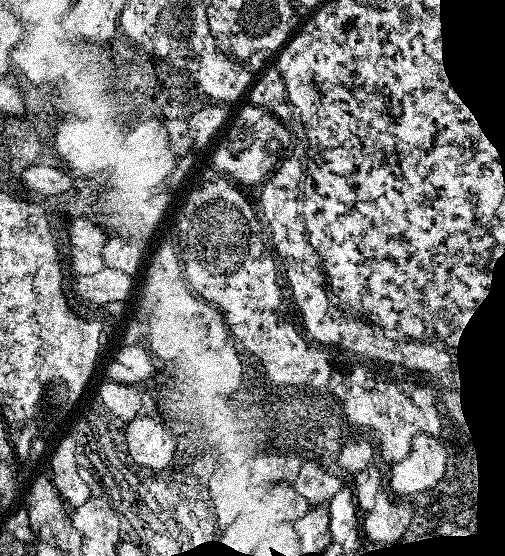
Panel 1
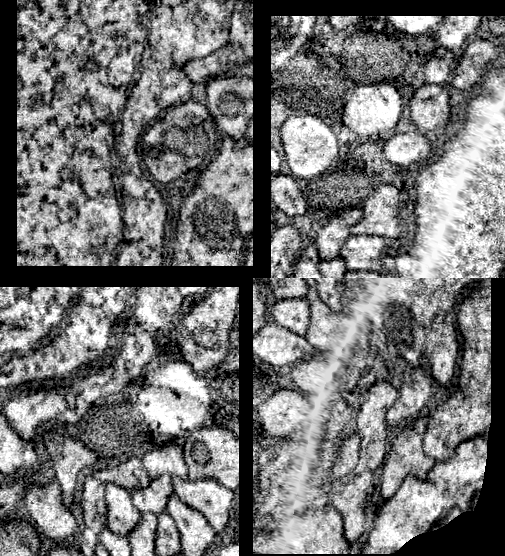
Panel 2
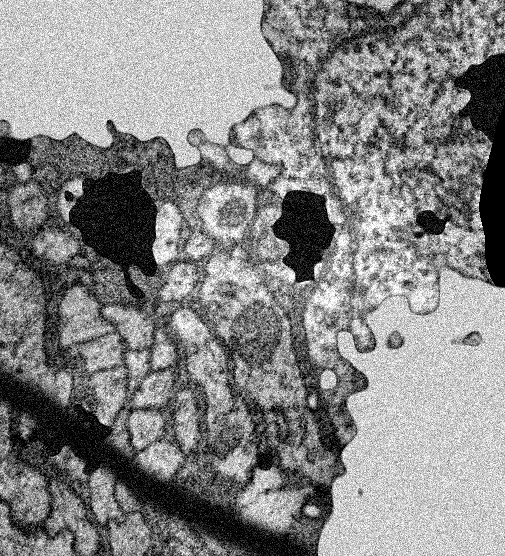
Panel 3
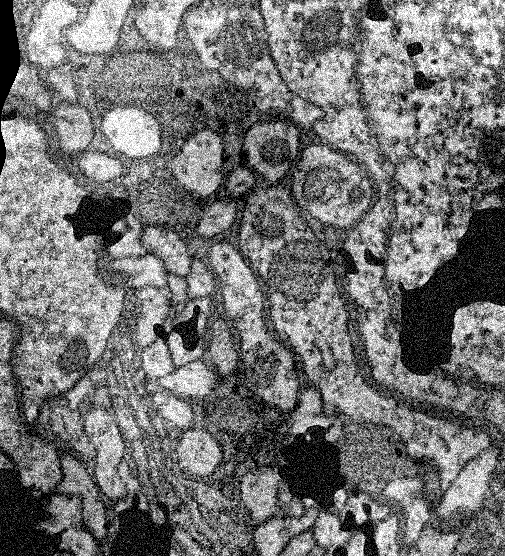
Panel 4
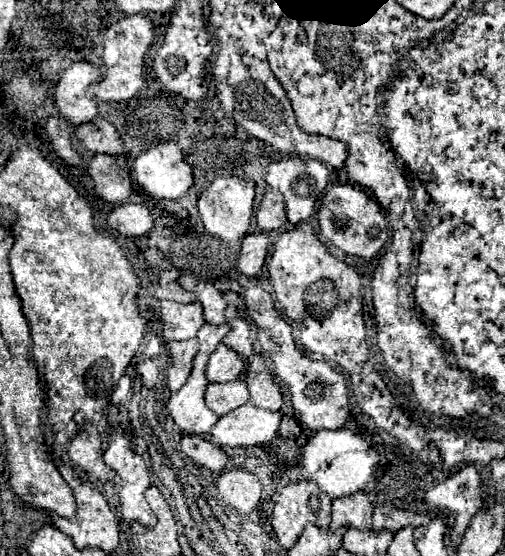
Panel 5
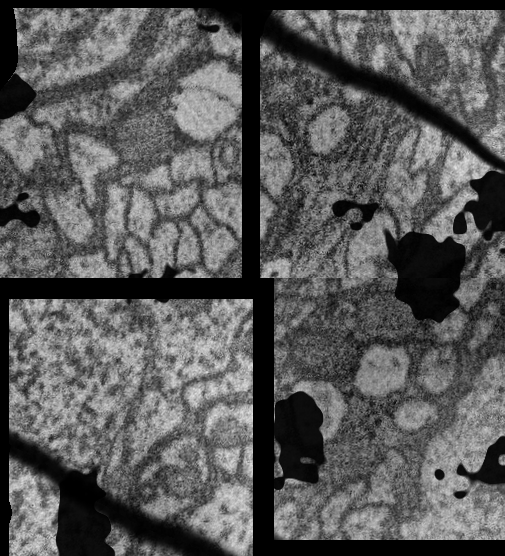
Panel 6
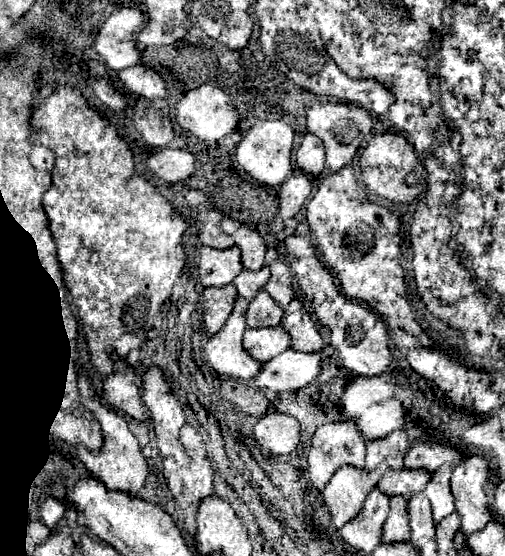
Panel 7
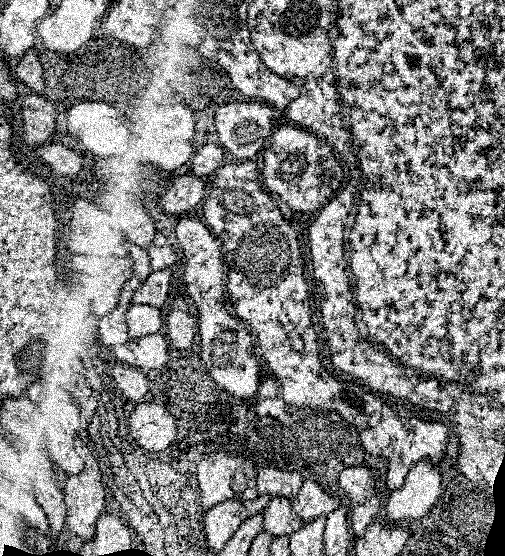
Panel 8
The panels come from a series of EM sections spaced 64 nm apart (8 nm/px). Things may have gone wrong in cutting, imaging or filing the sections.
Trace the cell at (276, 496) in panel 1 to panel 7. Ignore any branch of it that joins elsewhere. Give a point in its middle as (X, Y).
(396, 482)

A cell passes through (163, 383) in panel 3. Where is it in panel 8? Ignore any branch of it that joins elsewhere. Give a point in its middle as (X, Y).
(158, 287)

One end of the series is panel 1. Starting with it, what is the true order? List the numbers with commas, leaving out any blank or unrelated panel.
1, 8, 4, 3, 2, 6, 5, 7

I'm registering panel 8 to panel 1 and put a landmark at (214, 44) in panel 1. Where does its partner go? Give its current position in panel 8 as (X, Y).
(250, 45)

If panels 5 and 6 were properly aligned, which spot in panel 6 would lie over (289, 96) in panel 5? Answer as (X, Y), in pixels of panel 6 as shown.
(235, 331)

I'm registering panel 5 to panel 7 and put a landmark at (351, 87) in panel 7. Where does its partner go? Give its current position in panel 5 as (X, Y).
(315, 140)

